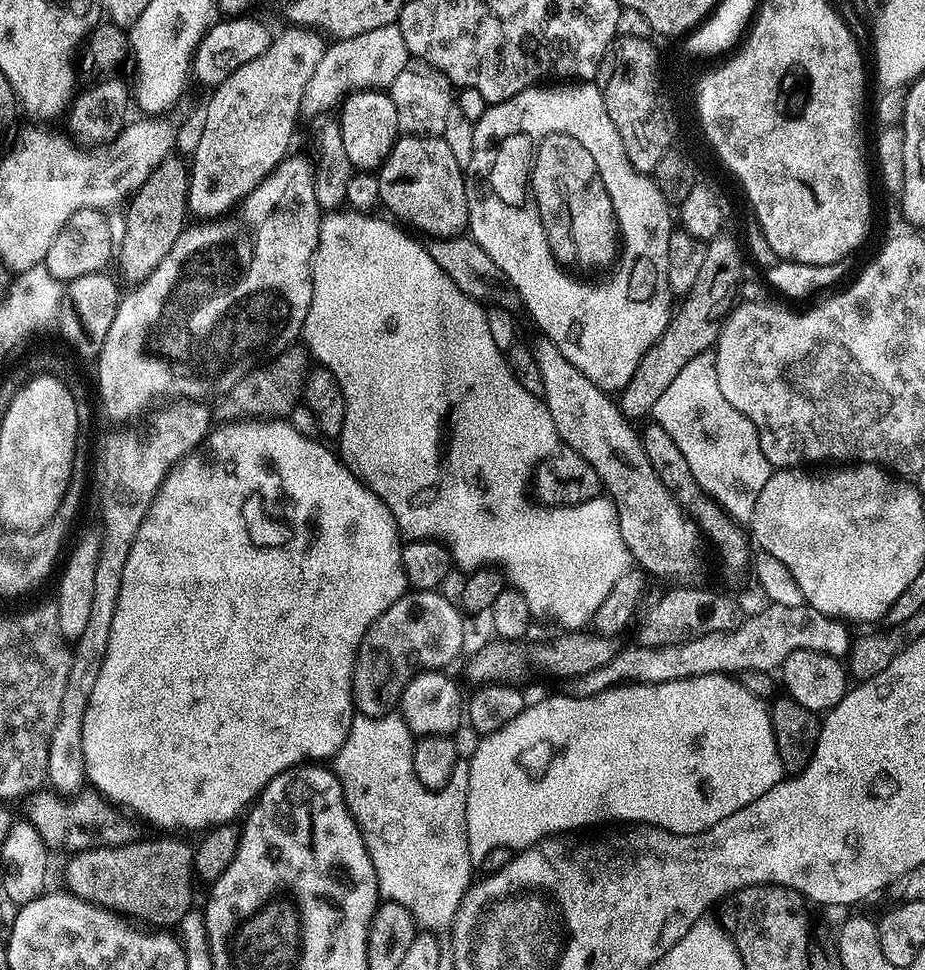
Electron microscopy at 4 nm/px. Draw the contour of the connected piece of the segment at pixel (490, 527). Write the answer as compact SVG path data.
M351 210L327 213L320 221L318 246L316 253L312 255L312 301L306 314L302 340L311 355L315 359L317 356L320 359L317 361L332 371L346 398L346 422L338 438L338 455L367 488L378 494L378 498L382 498L386 506L390 506L394 522L409 541L423 542L433 538L439 540L452 553L452 563L457 569L475 570L495 566L503 573L505 581L526 598L526 606L530 606L533 617L549 616L550 619L557 620L561 624L559 627L564 630L583 629L584 623L587 620L589 623L595 617L613 579L621 576L633 563L626 542L622 542L616 507L607 498L584 498L580 504L568 507L547 507L540 502L531 504L528 501L527 492L530 492L530 481L537 464L558 448L556 427L550 418L550 410L537 393L526 390L519 384L518 378L507 365L505 353L494 346L485 309L480 309L473 297L458 290L458 286L441 270L438 262L430 258L427 247L415 240L415 235L409 234L391 219L379 220L378 217L376 214Z

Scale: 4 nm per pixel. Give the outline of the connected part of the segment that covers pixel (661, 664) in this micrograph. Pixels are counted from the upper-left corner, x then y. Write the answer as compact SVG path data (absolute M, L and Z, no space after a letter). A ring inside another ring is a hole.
M769 603L768 608L756 612L752 617L741 619L740 625L732 632L715 632L706 634L702 638L694 638L690 642L671 644L670 646L658 646L651 648L639 642L633 642L629 648L613 651L611 658L605 664L590 670L582 678L583 695L593 696L599 692L605 692L607 688L614 688L621 684L661 684L662 682L674 682L691 676L701 676L710 672L723 672L725 674L739 674L744 670L764 670L775 673L794 650L814 650L827 656L837 658L847 657L853 642L853 637L848 636L849 625L843 620L835 619L818 610L802 606L778 606Z

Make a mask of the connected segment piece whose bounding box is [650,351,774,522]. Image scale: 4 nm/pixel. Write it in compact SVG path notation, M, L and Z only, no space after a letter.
M711 351L690 358L674 382L654 402L650 416L670 434L675 433L676 424L680 427L685 440L682 451L698 487L733 520L751 521L754 502L758 502L758 494L762 494L762 486L766 486L774 469L766 454L762 454L754 422L734 410L722 395L718 386L716 357Z

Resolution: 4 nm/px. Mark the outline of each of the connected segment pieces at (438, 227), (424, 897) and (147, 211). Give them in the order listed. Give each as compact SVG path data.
M401 135L380 165L378 175L380 203L393 212L391 215L401 225L417 228L412 230L425 232L428 238L454 236L465 231L468 223L468 199L464 189L466 172L462 160L455 156L443 138Z
M392 714L357 715L353 719L351 726L348 728L346 742L342 742L342 746L336 751L334 771L340 780L346 806L350 810L350 814L356 819L356 825L360 828L366 850L374 862L374 874L378 878L381 897L384 900L393 900L402 906L406 906L406 910L410 910L410 914L416 919L416 923L421 929L433 934L440 934L443 928L444 931L451 929L452 919L456 916L461 901L464 900L464 893L468 891L474 880L474 877L472 877L474 862L468 853L468 835L466 834L466 798L470 790L470 766L467 759L461 758L454 766L454 774L450 778L450 782L446 782L446 786L442 786L437 792L431 792L426 786L422 786L422 782L418 782L418 774L414 774L414 750L416 746L412 731L406 726L403 716L399 714L388 715Z
M169 154L127 201L128 217L124 220L124 237L118 240L118 276L125 285L135 286L150 278L158 262L170 254L170 246L174 246L174 242L178 242L184 233L184 219L190 216L186 207L189 175L189 165L185 161L183 164L175 154Z

